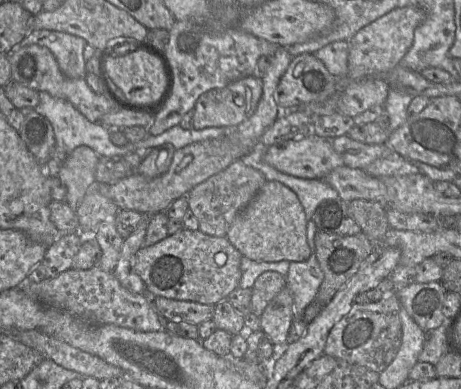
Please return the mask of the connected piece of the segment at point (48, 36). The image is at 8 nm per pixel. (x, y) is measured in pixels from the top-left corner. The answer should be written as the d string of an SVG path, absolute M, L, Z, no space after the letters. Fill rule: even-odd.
M39 29L31 30L17 46L32 44L48 48L66 77L85 78L87 72L83 50L87 42L83 38L66 32Z

